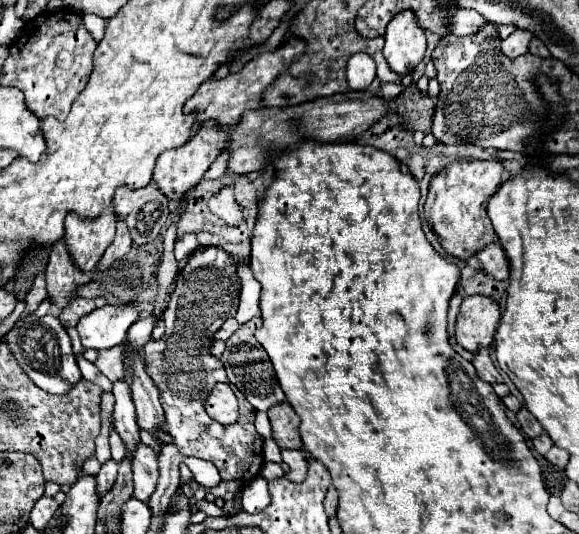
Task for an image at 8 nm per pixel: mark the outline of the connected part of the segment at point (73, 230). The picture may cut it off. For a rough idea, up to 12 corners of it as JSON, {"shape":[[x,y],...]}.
{"shape":[[112,207],[96,219],[66,217],[64,243],[92,271],[116,233]]}

